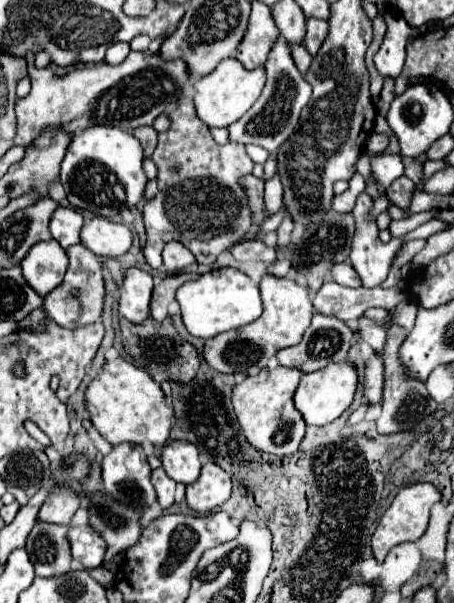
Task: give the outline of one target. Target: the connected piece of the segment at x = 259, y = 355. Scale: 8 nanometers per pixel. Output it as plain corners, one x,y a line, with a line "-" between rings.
264,274
260,282
260,294
264,302
264,312
254,322
222,332
206,342
204,346
204,360
214,368
216,372
248,372
250,368
264,368
266,362
282,348
294,346
302,340
302,334
310,326
312,320
312,302
308,296
308,290
294,280
278,278
272,274

